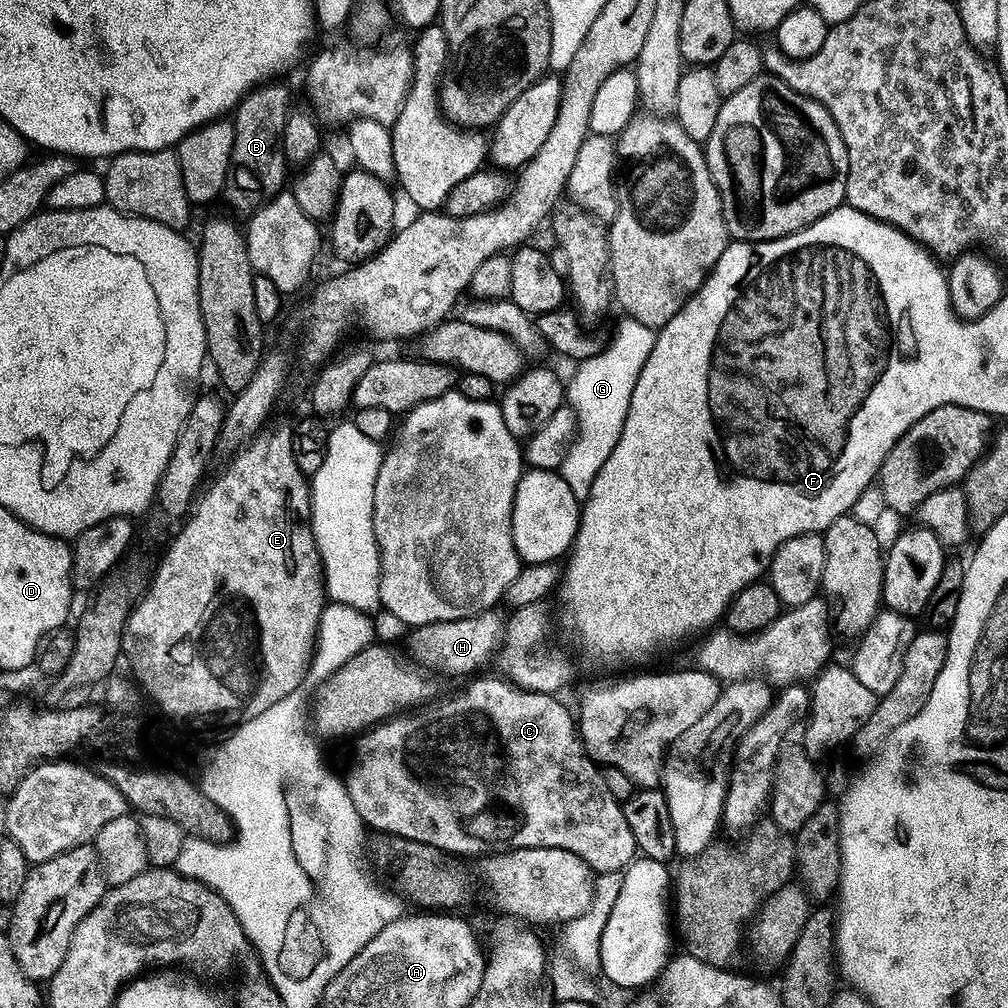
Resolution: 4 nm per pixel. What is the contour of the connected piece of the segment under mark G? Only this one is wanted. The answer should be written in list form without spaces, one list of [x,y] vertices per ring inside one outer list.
[[[631,318],[616,328],[616,337],[607,341],[606,347],[591,360],[581,360],[575,365],[576,373],[566,384],[566,404],[576,415],[576,431],[578,433],[564,461],[560,463],[559,474],[566,478],[566,486],[574,490],[577,500],[588,499],[590,486],[594,478],[598,478],[598,470],[602,470],[602,462],[610,458],[610,450],[618,446],[618,438],[622,434],[622,426],[626,422],[626,414],[630,410],[630,394],[634,394],[634,382],[638,382],[638,374],[642,366],[646,366],[646,358],[650,358],[650,350],[654,350],[656,332],[642,322]]]

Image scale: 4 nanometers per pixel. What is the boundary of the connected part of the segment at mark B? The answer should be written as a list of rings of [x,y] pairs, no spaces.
[[[280,82],[257,85],[240,100],[232,116],[235,134],[222,196],[234,211],[245,216],[252,215],[285,187],[288,163],[284,156],[283,138],[285,118],[292,102],[289,90],[276,83]]]

